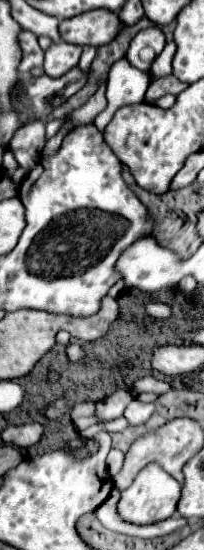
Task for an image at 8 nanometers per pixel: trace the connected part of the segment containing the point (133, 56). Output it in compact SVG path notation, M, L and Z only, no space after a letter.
M151 26L151 28L145 28L141 30L133 40L131 40L131 46L127 50L127 60L147 72L153 64L153 60L161 54L161 50L165 48L165 34L161 32L159 26Z

